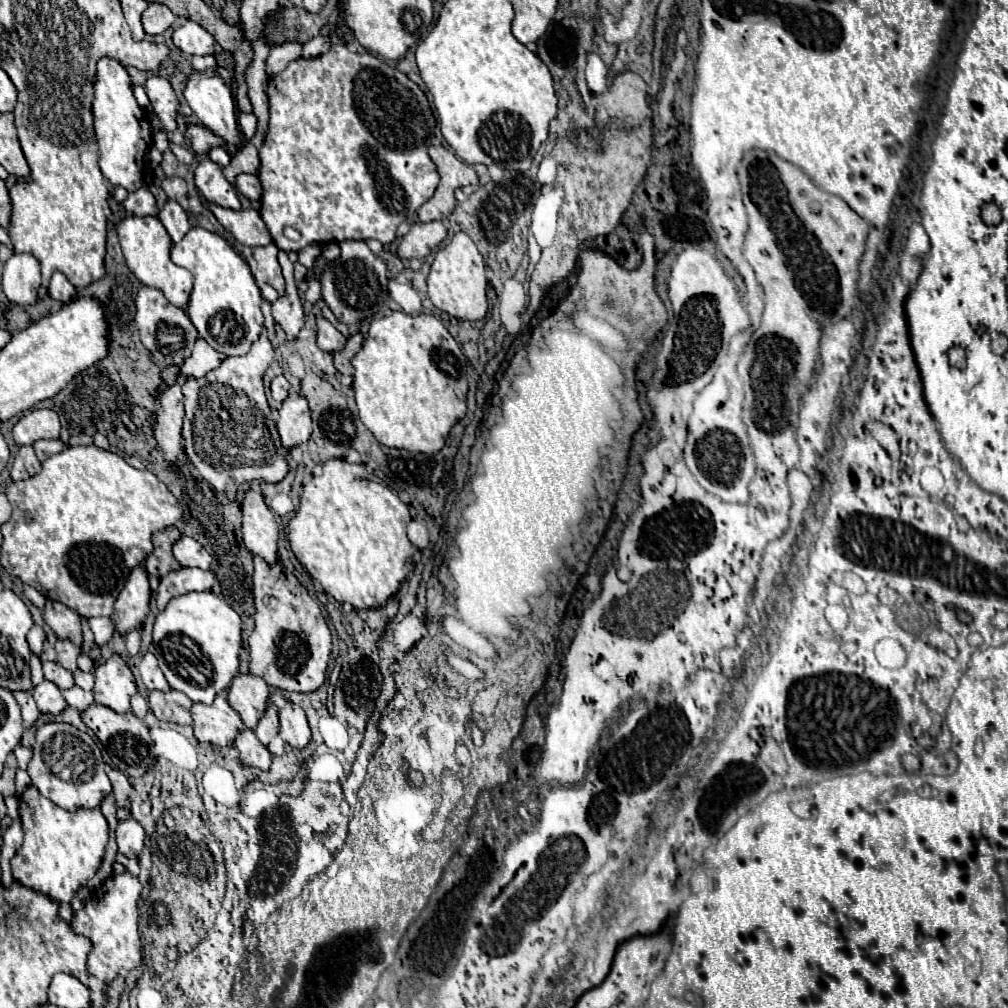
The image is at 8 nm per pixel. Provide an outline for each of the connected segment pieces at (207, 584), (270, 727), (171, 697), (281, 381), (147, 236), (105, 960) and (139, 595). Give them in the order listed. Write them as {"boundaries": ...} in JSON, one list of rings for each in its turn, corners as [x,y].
{"boundaries":[[[[181,568],[173,570],[167,576],[161,578],[159,590],[157,590],[157,608],[165,608],[165,604],[171,598],[177,598],[187,592],[203,592],[211,590],[213,586],[213,576],[205,570],[199,568]]],[[[267,702],[267,708],[265,708],[265,714],[261,716],[257,728],[255,728],[255,734],[257,738],[261,740],[261,744],[269,744],[269,740],[277,734],[279,730],[279,718],[277,718],[277,706],[273,702]]],[[[177,690],[149,692],[149,708],[163,722],[191,724],[193,720],[189,716],[189,704],[193,704],[193,702],[183,692],[177,692]]],[[[279,374],[279,376],[275,376],[271,380],[271,394],[273,394],[273,398],[277,402],[283,402],[287,398],[287,394],[289,394],[289,382],[285,380],[283,374]]],[[[127,216],[125,220],[119,222],[117,234],[119,234],[119,242],[123,248],[123,256],[127,260],[127,266],[141,280],[141,284],[151,286],[151,288],[159,288],[171,304],[183,308],[189,300],[193,276],[189,270],[175,266],[171,262],[171,258],[169,258],[171,240],[169,240],[169,234],[165,232],[161,220],[157,220],[157,216]]],[[[129,870],[123,874],[113,874],[107,878],[101,886],[103,894],[101,900],[93,908],[81,908],[75,912],[75,916],[69,920],[69,926],[75,934],[85,936],[91,940],[91,950],[87,956],[87,972],[101,982],[111,982],[117,978],[123,970],[133,970],[141,966],[143,956],[141,956],[141,938],[139,938],[139,928],[137,928],[137,900],[141,896],[141,882],[135,878]]],[[[135,566],[115,602],[113,620],[119,634],[127,634],[129,630],[143,624],[145,616],[149,614],[149,598],[151,590],[147,570],[143,566]]]]}

